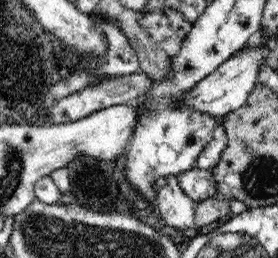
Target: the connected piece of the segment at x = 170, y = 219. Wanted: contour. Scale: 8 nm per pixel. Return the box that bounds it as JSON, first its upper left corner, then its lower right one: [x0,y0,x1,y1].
[157,177,196,229]

